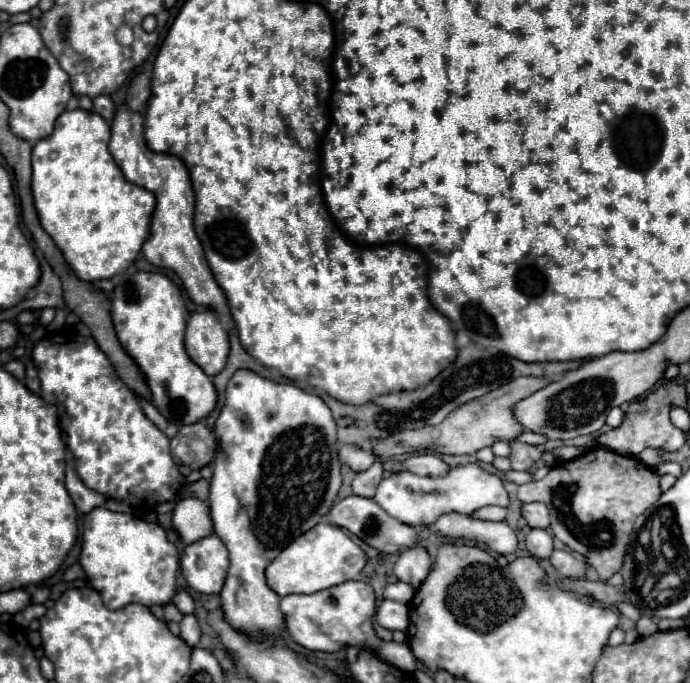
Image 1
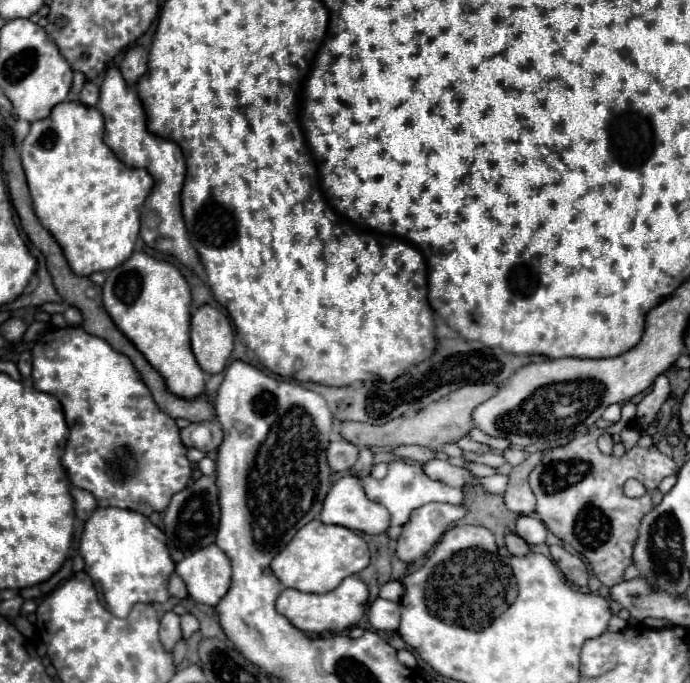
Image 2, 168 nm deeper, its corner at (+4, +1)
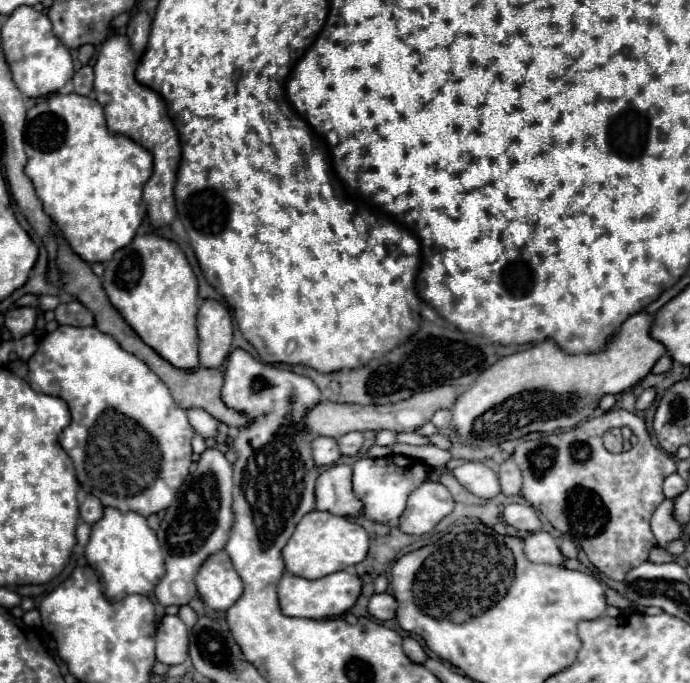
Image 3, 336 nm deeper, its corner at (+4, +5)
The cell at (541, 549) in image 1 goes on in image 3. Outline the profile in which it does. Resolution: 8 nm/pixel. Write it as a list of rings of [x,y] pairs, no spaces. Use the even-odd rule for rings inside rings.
[[[509,504],[503,510],[503,518],[509,526],[517,528],[519,532],[539,532],[541,520],[537,510],[531,504]]]

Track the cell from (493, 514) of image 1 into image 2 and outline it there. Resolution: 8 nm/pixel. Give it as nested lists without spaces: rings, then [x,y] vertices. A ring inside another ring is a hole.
[[[423,504],[421,508],[413,510],[409,524],[403,526],[403,532],[397,540],[397,556],[405,562],[419,560],[435,546],[441,534],[457,520],[465,516],[463,506],[453,504]]]

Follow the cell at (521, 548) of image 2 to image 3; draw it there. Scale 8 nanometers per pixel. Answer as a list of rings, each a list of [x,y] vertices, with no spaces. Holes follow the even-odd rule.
[[[535,532],[527,538],[523,538],[523,554],[527,556],[527,560],[537,562],[537,564],[545,562],[545,564],[561,566],[561,562],[563,562],[561,552],[557,552],[555,538],[547,532]]]

